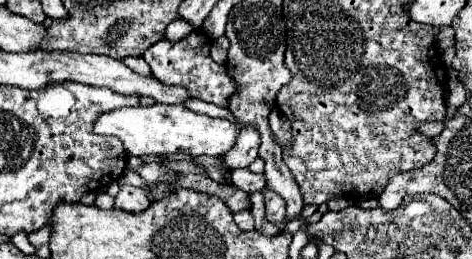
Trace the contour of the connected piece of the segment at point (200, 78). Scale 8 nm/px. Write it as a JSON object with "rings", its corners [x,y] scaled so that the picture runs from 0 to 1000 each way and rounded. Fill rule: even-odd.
{"rings":[[[405,120],[396,143],[388,143],[375,166],[358,166],[350,151],[337,158],[333,174],[307,197],[303,228],[316,243],[328,305],[337,305],[341,320],[383,328],[413,382],[426,382],[464,413],[481,413],[485,375],[498,367],[502,351],[502,320],[494,320],[494,305],[481,290],[472,251],[460,251],[447,228],[443,189],[447,189],[447,151],[430,120]]]}

